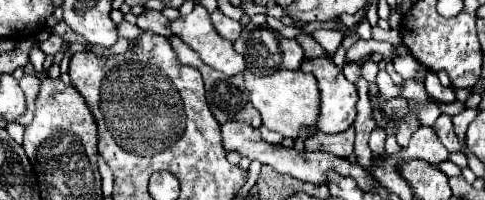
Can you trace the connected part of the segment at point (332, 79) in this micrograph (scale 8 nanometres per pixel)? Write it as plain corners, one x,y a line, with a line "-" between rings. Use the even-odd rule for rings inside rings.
331,58
303,60
301,70
317,78
321,104
317,116
317,130
335,134
347,130
355,120
357,88
337,70

